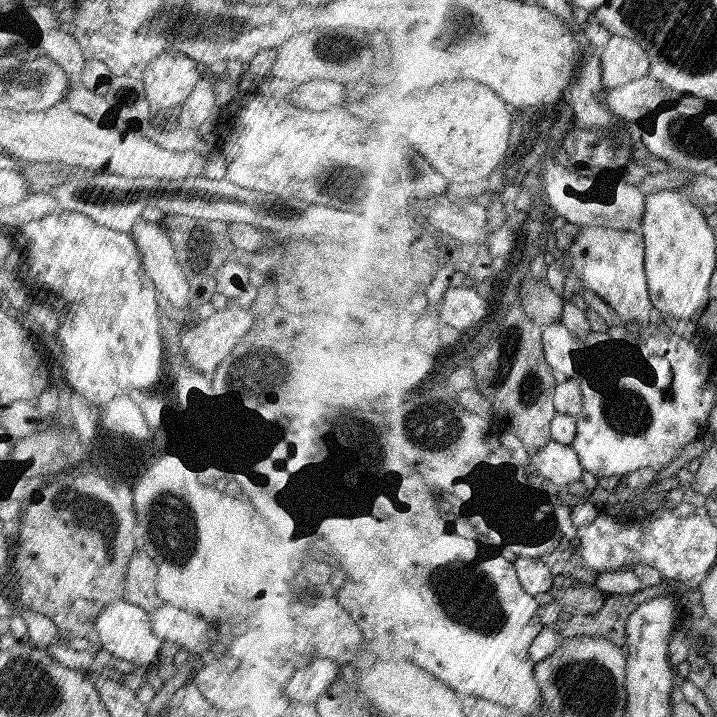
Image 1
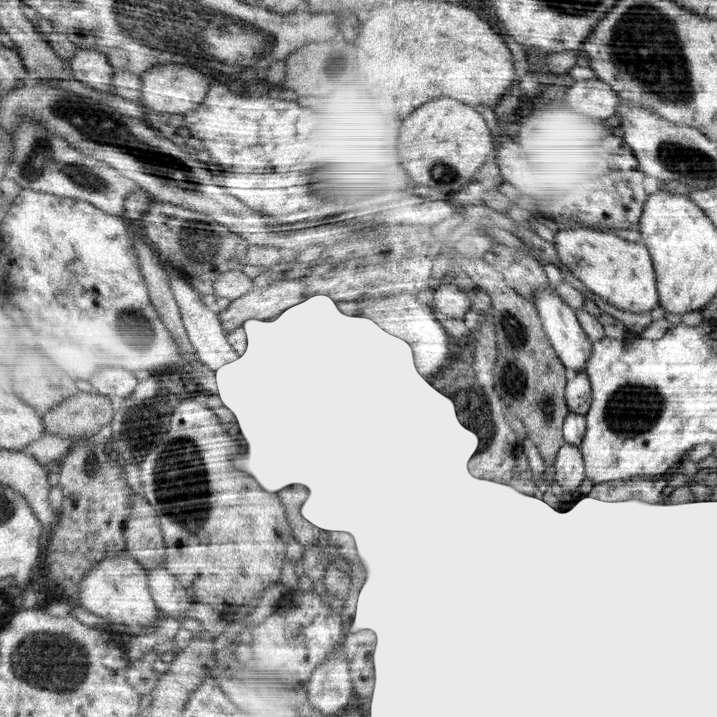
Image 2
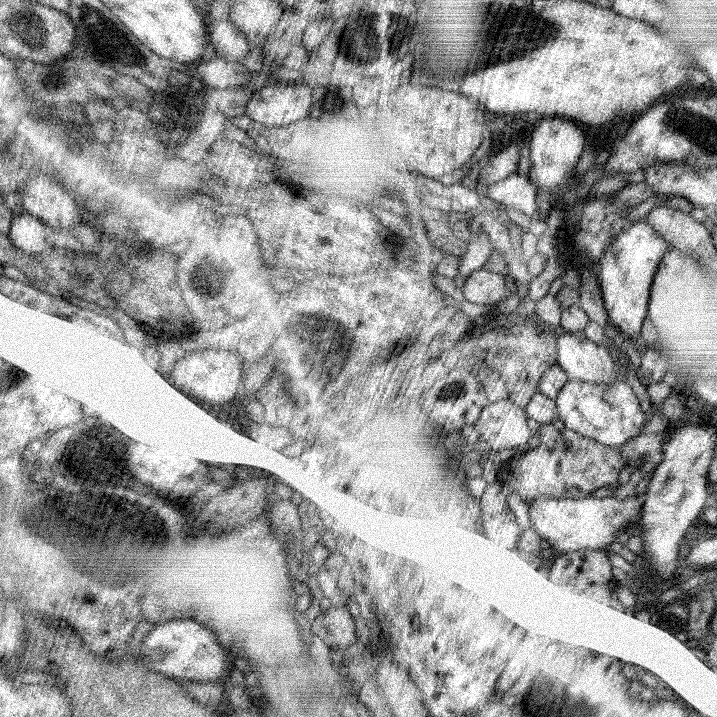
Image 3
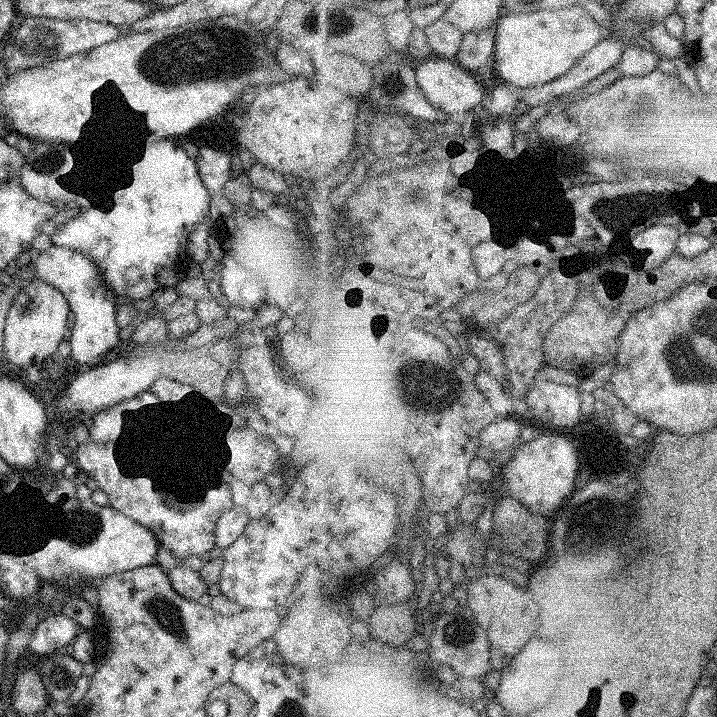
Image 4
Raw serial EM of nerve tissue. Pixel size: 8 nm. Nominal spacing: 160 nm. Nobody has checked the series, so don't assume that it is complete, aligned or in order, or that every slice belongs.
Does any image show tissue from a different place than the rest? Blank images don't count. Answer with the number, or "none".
none

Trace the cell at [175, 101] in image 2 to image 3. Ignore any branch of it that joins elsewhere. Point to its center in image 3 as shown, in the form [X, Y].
[158, 13]

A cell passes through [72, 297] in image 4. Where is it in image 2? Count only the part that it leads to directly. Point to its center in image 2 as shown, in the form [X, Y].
[620, 272]

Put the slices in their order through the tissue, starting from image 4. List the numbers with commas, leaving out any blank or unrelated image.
4, 3, 1, 2

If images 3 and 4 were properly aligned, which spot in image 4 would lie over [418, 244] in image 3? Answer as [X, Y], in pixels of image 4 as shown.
[328, 242]

